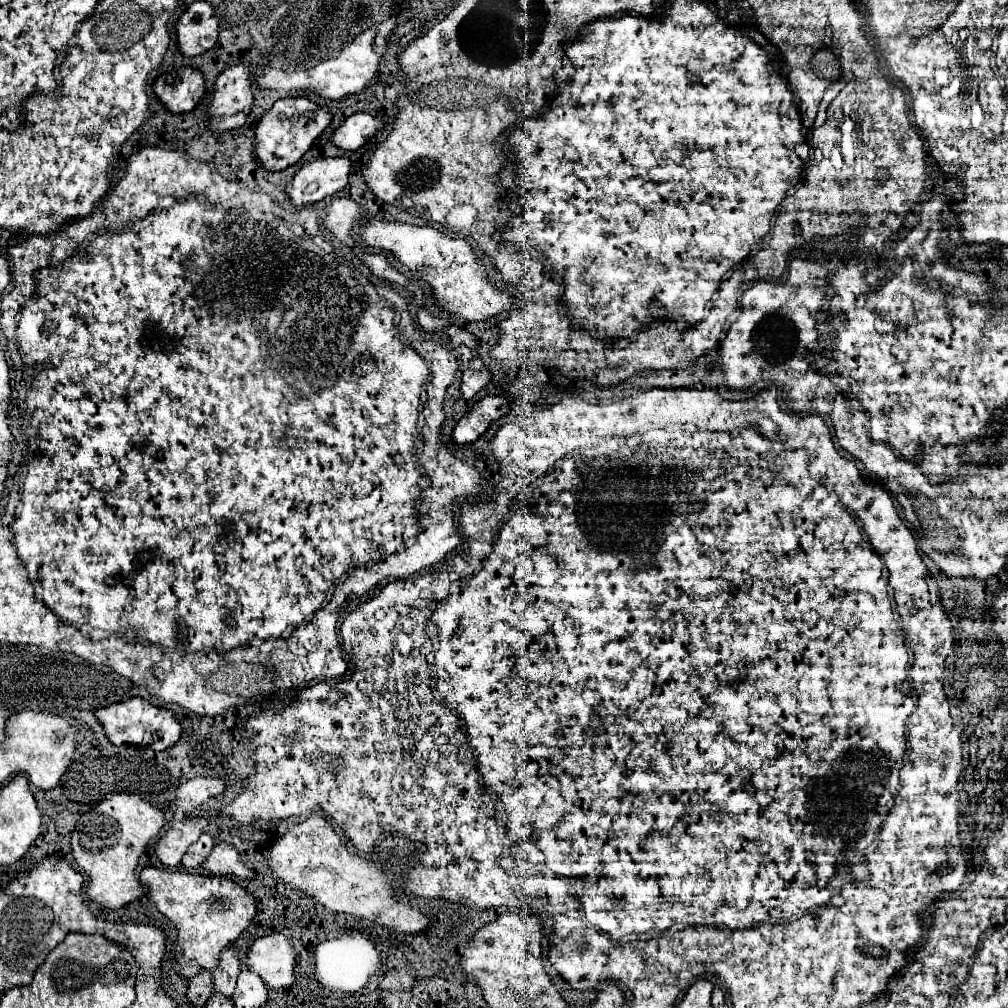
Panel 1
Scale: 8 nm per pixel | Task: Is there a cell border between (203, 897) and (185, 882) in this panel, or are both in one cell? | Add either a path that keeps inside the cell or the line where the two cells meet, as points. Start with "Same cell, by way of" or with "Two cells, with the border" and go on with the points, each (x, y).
Same cell, by way of (192, 894)

